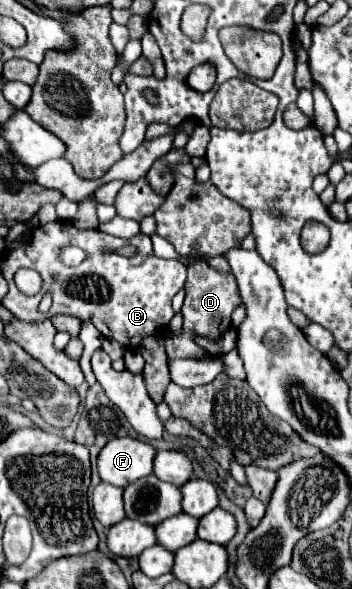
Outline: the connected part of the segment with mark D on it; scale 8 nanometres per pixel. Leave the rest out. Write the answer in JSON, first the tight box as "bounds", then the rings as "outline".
{"bounds":[165,257,241,359],"outline":[[[197,257],[197,263],[187,267],[185,281],[185,303],[183,303],[183,333],[165,339],[165,349],[169,359],[187,359],[187,357],[205,357],[207,353],[195,345],[195,335],[219,337],[223,331],[231,327],[231,313],[241,305],[239,289],[235,285],[235,277],[231,273],[217,273],[207,265],[205,257]]]}

